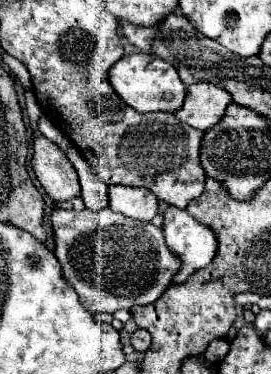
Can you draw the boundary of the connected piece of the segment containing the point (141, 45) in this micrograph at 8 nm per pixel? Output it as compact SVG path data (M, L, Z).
M119 20L123 28L123 36L129 40L129 44L137 46L141 52L151 54L151 44L157 36L157 28L137 28L135 24L125 24L125 20Z

